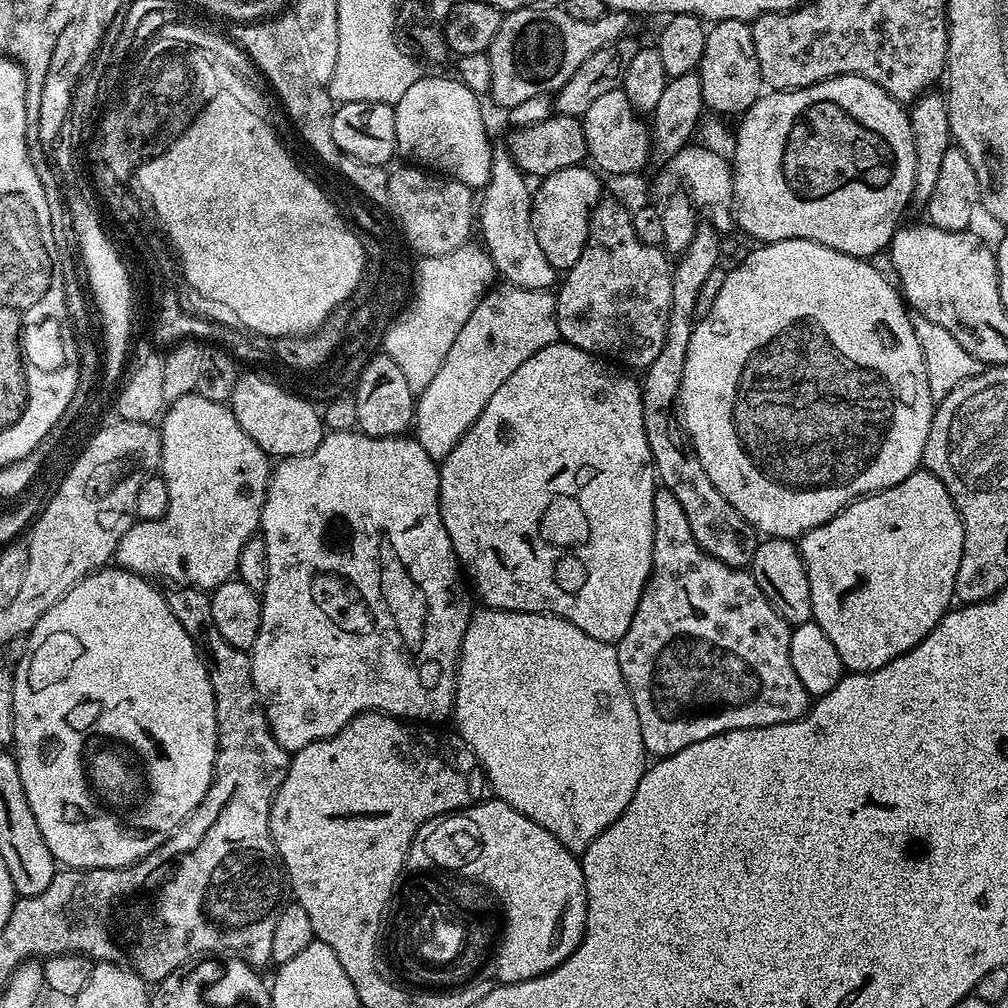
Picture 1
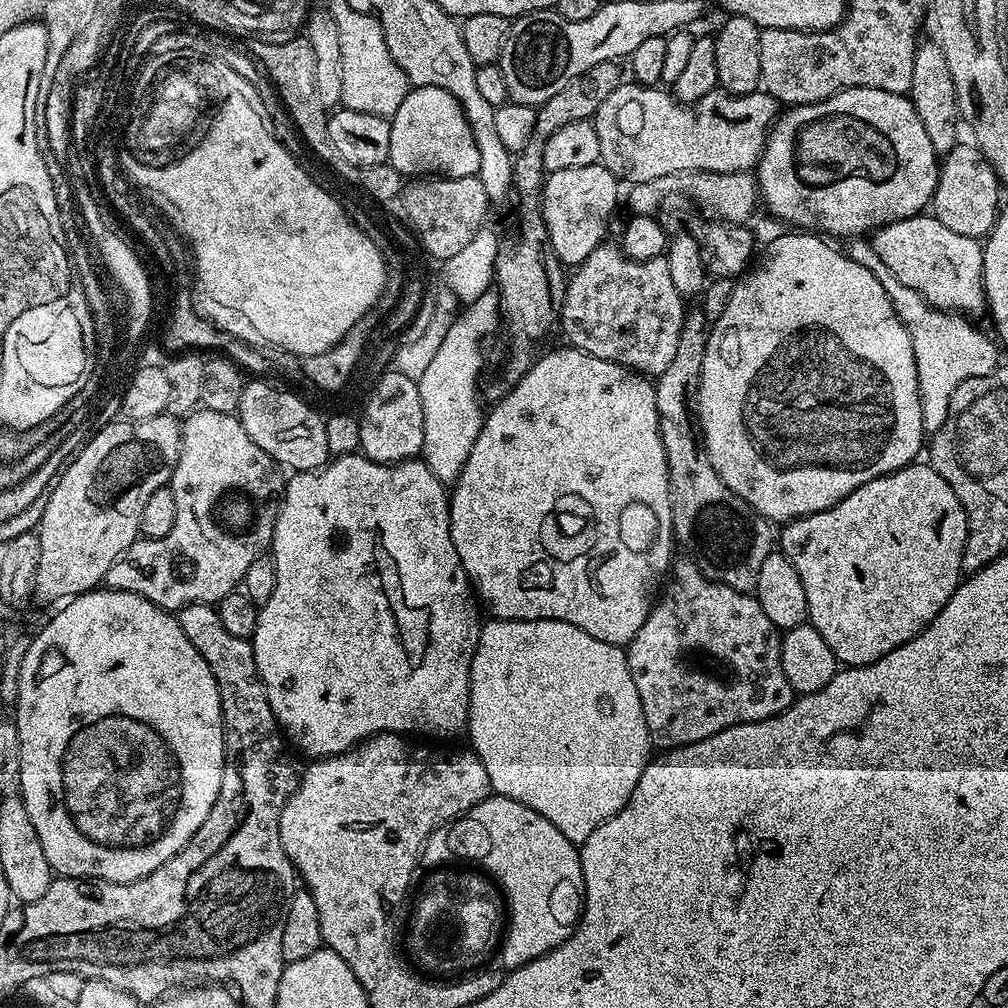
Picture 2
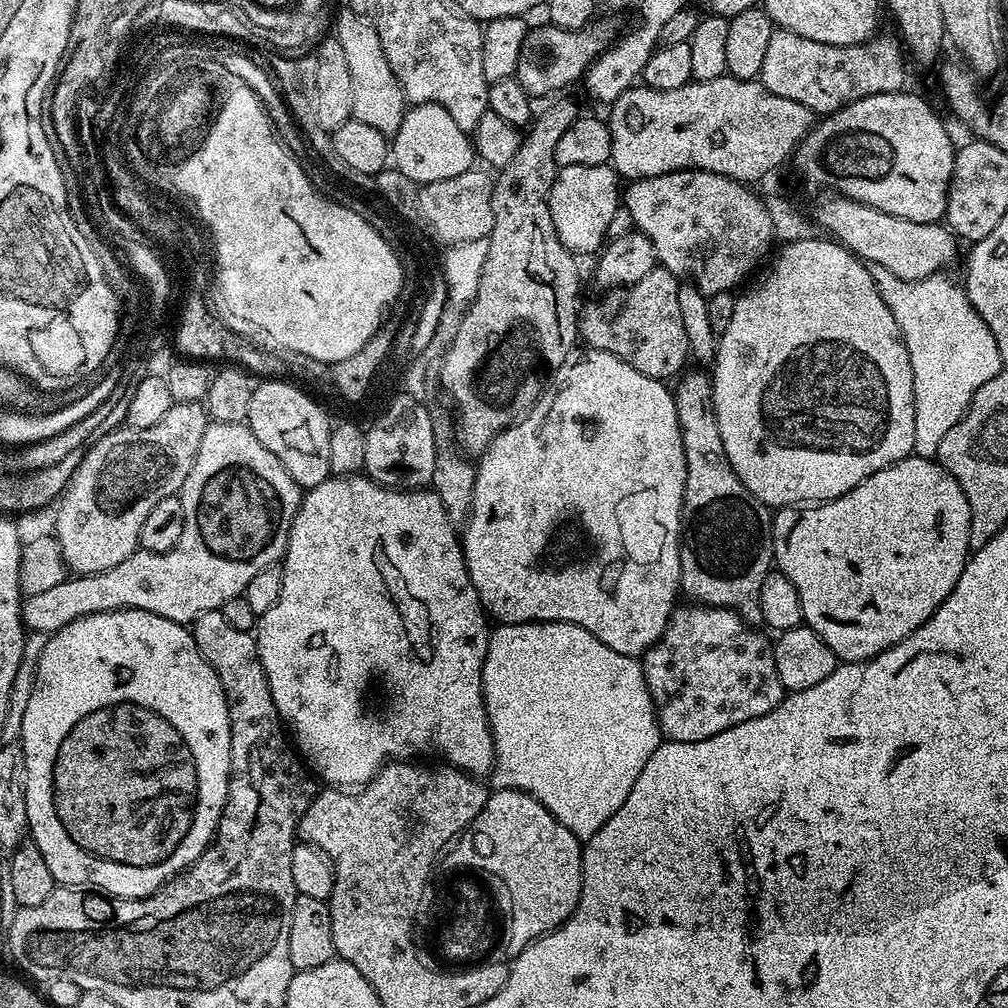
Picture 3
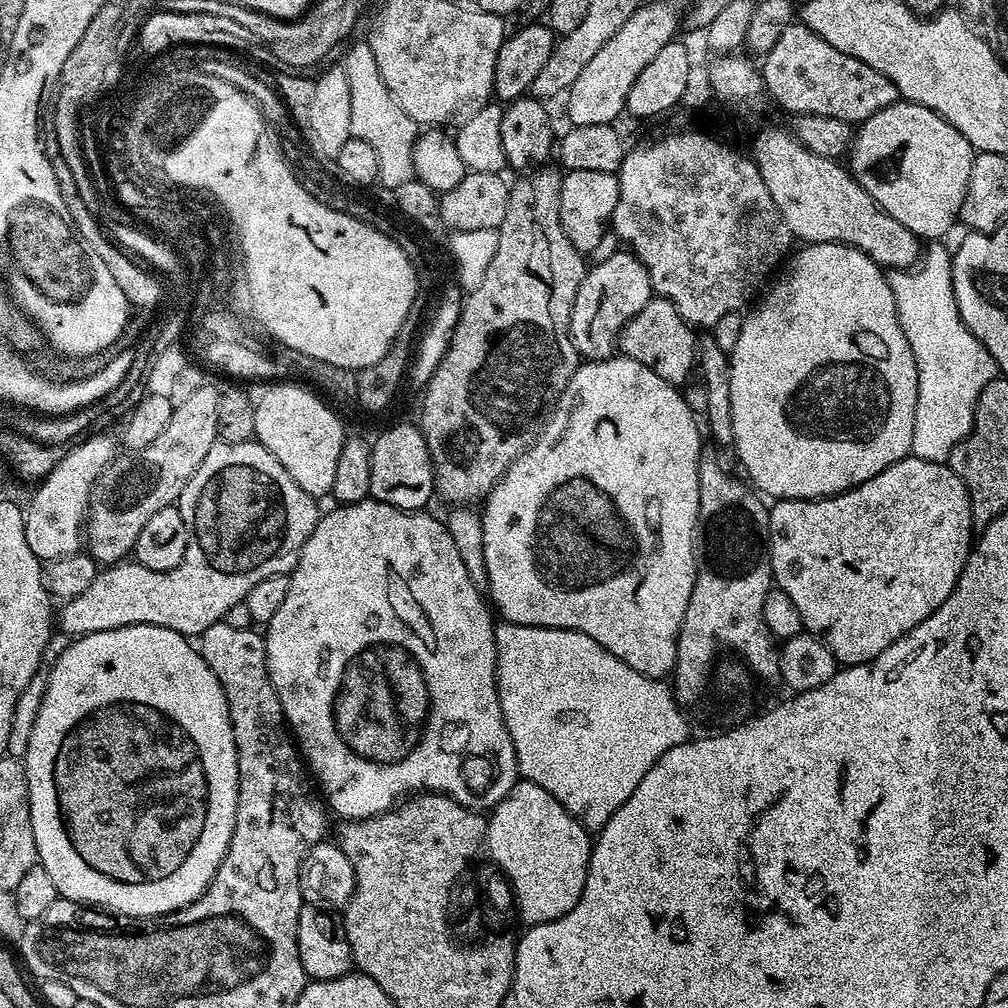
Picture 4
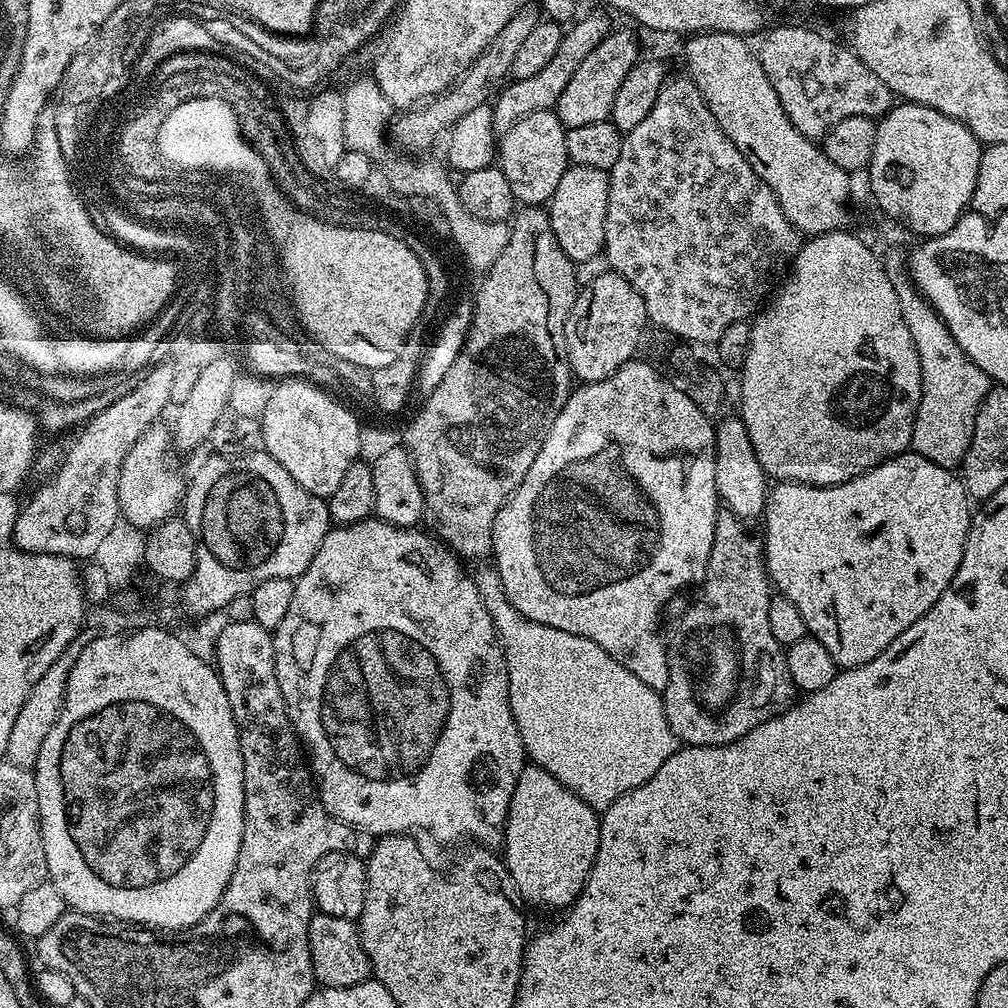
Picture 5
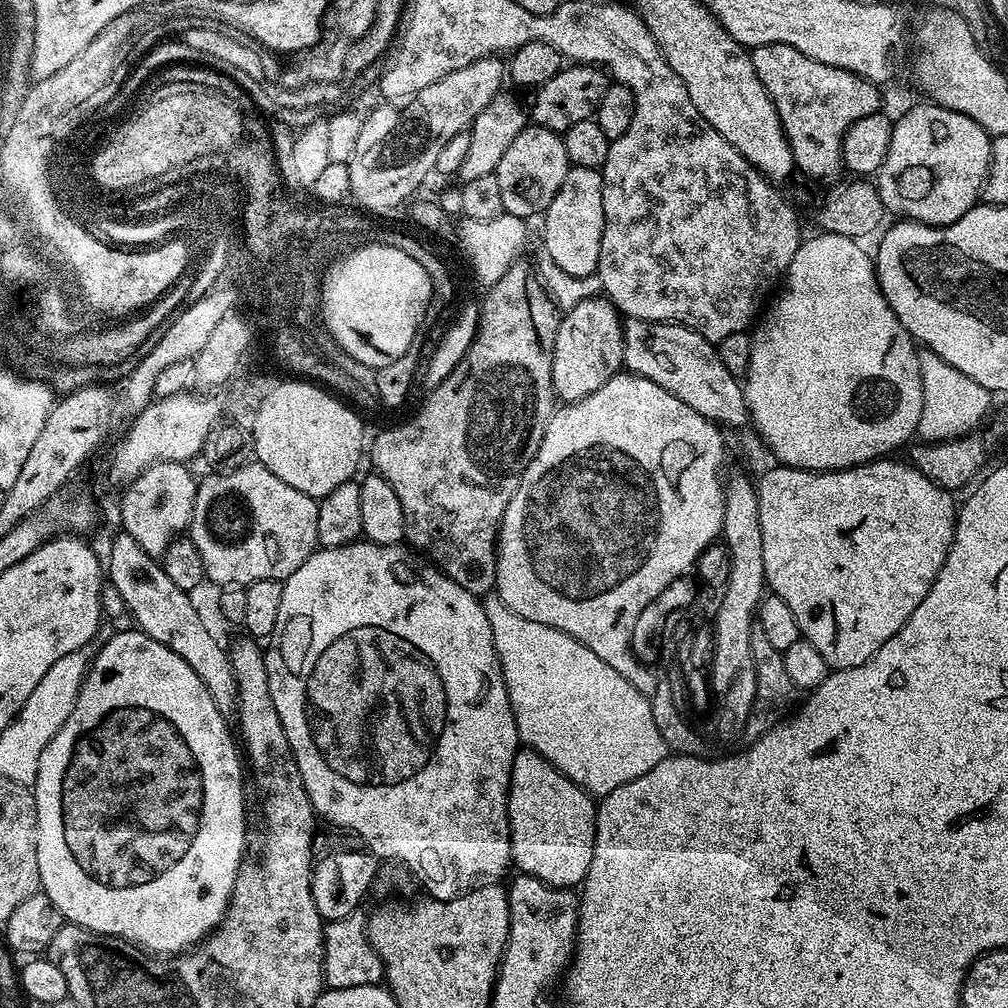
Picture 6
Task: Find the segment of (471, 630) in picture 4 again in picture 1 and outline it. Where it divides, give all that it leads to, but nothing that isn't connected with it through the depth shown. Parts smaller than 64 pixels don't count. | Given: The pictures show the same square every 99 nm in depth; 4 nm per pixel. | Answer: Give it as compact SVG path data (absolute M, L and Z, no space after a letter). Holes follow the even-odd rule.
M359 430L329 431L313 452L301 456L286 456L271 469L268 493L260 519L260 532L266 546L268 573L260 602L258 638L250 649L254 690L264 707L270 730L290 754L310 746L315 740L325 740L345 728L355 716L364 712L385 712L399 716L405 722L436 722L453 715L458 692L458 661L462 638L474 605L464 593L465 581L456 558L456 551L446 534L440 513L440 469L419 442L411 435L368 436Z

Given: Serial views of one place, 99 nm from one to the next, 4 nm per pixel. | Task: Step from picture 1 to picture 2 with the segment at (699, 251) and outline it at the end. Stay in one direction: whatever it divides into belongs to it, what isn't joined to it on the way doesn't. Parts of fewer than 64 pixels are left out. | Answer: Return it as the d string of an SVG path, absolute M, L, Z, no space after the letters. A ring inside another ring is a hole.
M699 306L689 307L684 314L681 333L678 337L678 350L671 359L670 366L657 375L654 380L656 393L654 406L658 406L662 446L666 450L668 463L668 485L670 486L670 510L672 511L672 534L677 545L685 548L687 555L702 570L706 578L719 584L730 586L739 592L751 593L756 587L758 570L762 570L762 562L774 551L774 528L769 521L746 503L722 478L718 478L718 470L710 462L708 453L702 447L697 425L694 423L694 412L690 405L694 400L696 388L700 385L702 372L702 354L708 341L710 321Z

